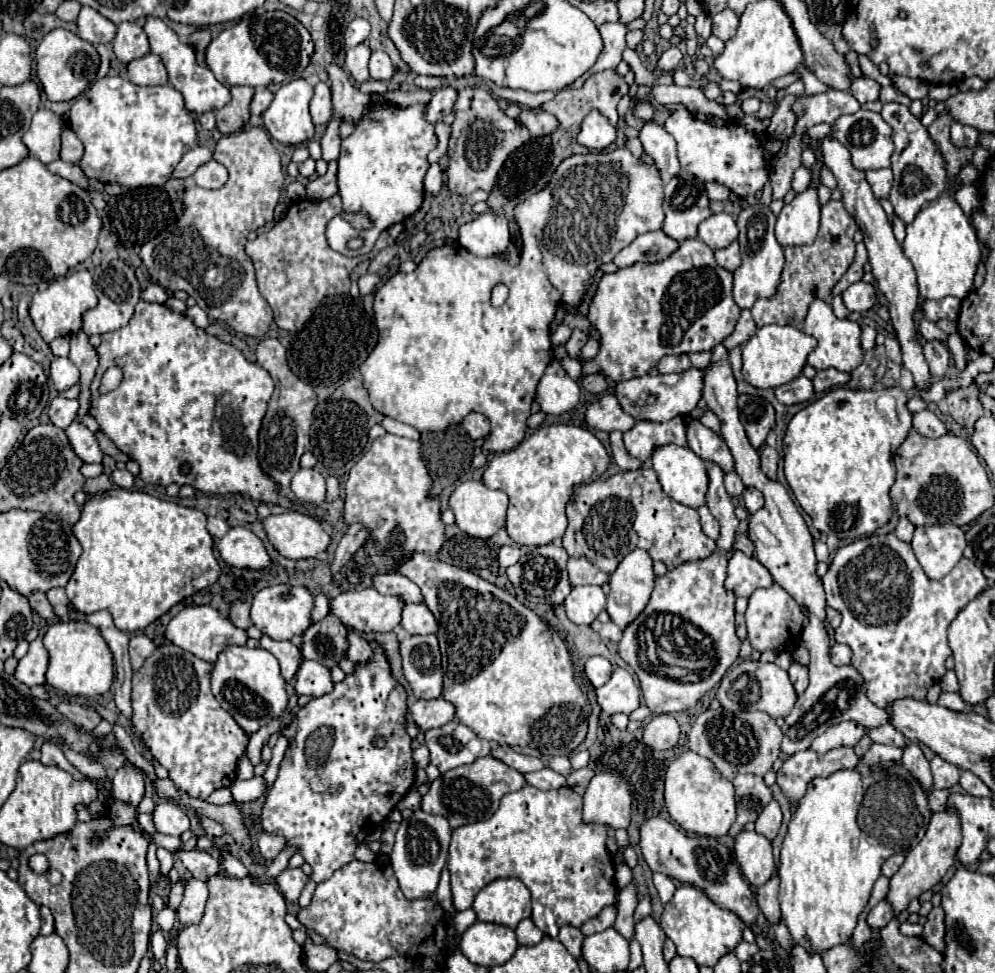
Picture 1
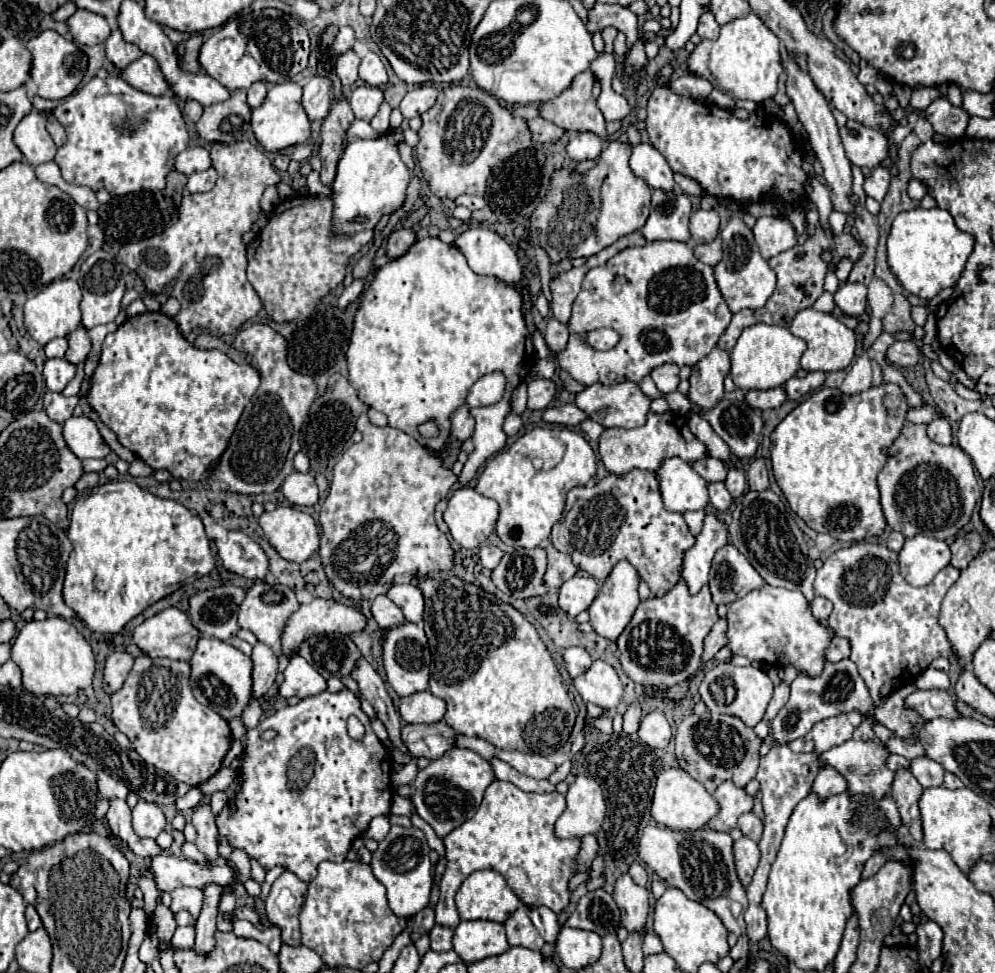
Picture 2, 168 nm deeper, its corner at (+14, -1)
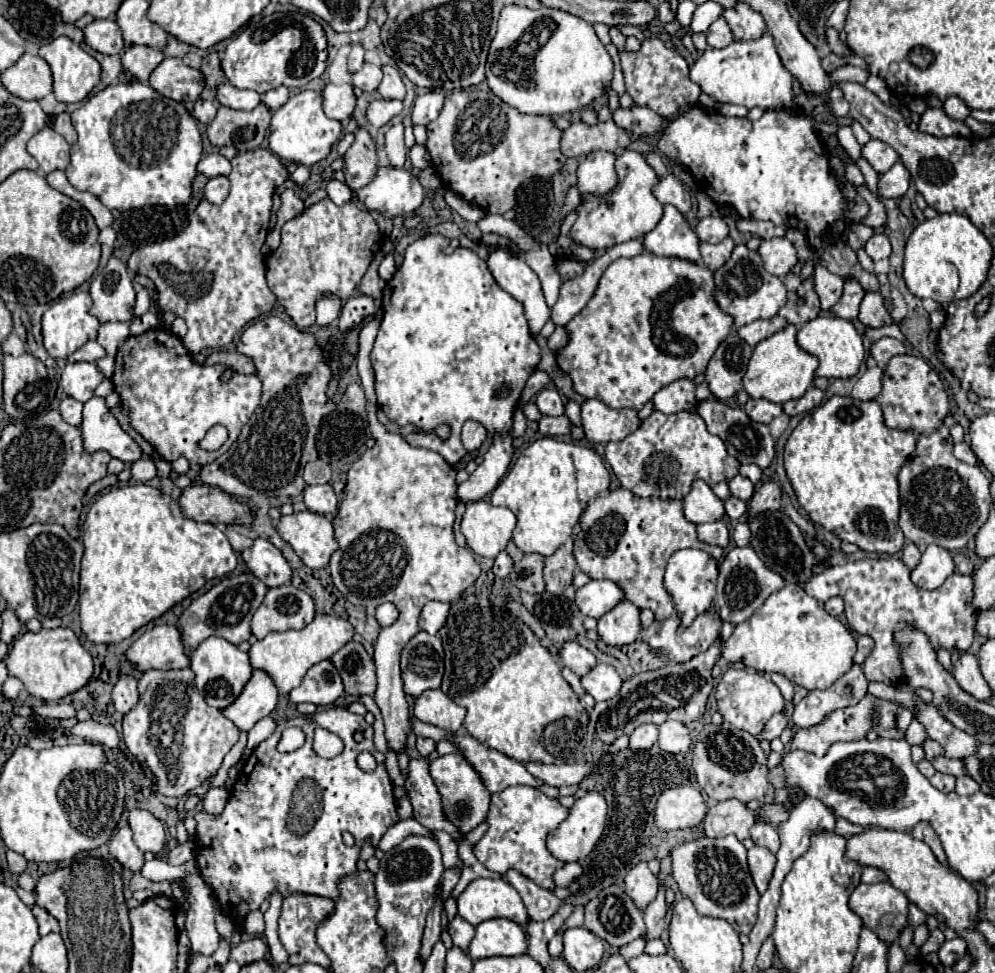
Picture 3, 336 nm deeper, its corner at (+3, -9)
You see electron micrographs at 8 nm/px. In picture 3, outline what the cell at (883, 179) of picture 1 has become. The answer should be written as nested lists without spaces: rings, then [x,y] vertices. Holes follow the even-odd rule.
[[[895,163],[887,173],[879,177],[879,195],[885,199],[897,199],[905,195],[909,187],[909,177],[909,171],[901,163]]]

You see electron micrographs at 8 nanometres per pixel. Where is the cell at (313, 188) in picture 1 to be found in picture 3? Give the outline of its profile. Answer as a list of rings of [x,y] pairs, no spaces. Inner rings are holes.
[[[365,127],[357,129],[355,141],[347,149],[347,153],[343,155],[343,161],[345,161],[345,167],[343,167],[345,185],[351,191],[365,187],[373,179],[375,167],[377,167],[375,143],[373,143],[373,139],[371,139],[371,135],[367,133]]]

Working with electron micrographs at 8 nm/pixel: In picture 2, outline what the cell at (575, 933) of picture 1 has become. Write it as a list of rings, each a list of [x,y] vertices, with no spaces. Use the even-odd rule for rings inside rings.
[[[528,907],[528,909],[532,909],[530,911],[530,919],[538,927],[540,935],[544,937],[544,941],[546,943],[554,943],[554,939],[558,937],[558,931],[560,931],[556,913],[552,909],[548,909],[548,907],[536,907],[538,915],[534,915],[534,907]]]

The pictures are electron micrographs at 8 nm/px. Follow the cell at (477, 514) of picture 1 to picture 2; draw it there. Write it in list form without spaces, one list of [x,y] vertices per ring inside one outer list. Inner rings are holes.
[[[460,487],[448,501],[444,521],[456,543],[466,549],[480,547],[494,531],[498,503],[480,495],[474,487]]]

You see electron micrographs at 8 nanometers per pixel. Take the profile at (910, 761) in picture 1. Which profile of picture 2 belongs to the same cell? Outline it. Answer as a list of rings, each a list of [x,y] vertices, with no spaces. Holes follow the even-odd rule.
[[[898,769],[894,787],[892,787],[892,799],[898,805],[902,823],[910,829],[910,835],[916,843],[922,841],[922,821],[918,811],[918,795],[922,795],[920,783],[914,779],[914,775],[908,769]]]

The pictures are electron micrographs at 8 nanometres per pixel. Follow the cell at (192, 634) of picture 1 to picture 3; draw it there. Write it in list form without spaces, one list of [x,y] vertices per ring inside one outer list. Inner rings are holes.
[[[155,625],[151,631],[145,631],[127,651],[127,659],[141,671],[183,669],[189,665],[181,631],[175,625]]]

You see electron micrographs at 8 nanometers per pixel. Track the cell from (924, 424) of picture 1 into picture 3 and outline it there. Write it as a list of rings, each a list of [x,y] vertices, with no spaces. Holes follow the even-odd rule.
[[[961,441],[961,443],[955,443],[955,447],[953,447],[953,453],[955,453],[955,457],[957,457],[959,461],[965,461],[965,463],[969,463],[969,465],[975,465],[975,463],[977,463],[977,457],[973,455],[971,447],[969,447],[965,441]]]

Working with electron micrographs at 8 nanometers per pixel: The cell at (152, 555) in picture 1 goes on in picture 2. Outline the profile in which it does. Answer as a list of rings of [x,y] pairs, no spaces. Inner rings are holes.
[[[126,479],[108,481],[88,490],[88,494],[80,495],[74,503],[66,533],[72,541],[72,553],[66,567],[64,601],[76,611],[86,627],[96,633],[118,633],[146,607],[174,593],[182,585],[192,583],[196,575],[208,575],[216,565],[210,541],[198,515],[192,515],[184,505],[172,499],[160,499],[150,491],[144,491],[138,483]]]

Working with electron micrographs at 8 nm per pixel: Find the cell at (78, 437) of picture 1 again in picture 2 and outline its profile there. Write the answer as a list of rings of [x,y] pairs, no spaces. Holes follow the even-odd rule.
[[[88,415],[70,417],[64,423],[64,439],[70,451],[78,459],[102,459],[110,453],[110,447],[104,443],[102,435],[98,433],[96,423]]]

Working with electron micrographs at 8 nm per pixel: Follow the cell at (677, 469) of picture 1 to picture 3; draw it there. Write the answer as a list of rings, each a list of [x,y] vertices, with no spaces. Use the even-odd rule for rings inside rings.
[[[695,479],[691,491],[683,497],[683,511],[685,511],[685,519],[695,525],[719,521],[725,515],[723,501],[701,479]]]

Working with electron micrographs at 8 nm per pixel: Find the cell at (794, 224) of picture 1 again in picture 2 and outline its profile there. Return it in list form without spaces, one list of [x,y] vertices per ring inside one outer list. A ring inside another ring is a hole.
[[[760,217],[754,225],[754,239],[758,243],[760,255],[772,259],[782,251],[796,245],[796,233],[788,219],[782,217]]]

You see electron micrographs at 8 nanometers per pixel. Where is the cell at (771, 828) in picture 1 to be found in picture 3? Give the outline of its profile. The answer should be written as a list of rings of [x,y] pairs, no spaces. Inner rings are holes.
[[[757,821],[751,827],[751,839],[753,839],[755,845],[767,847],[771,853],[777,853],[779,851],[779,835],[777,835],[777,829],[773,825],[769,825],[769,823]]]

